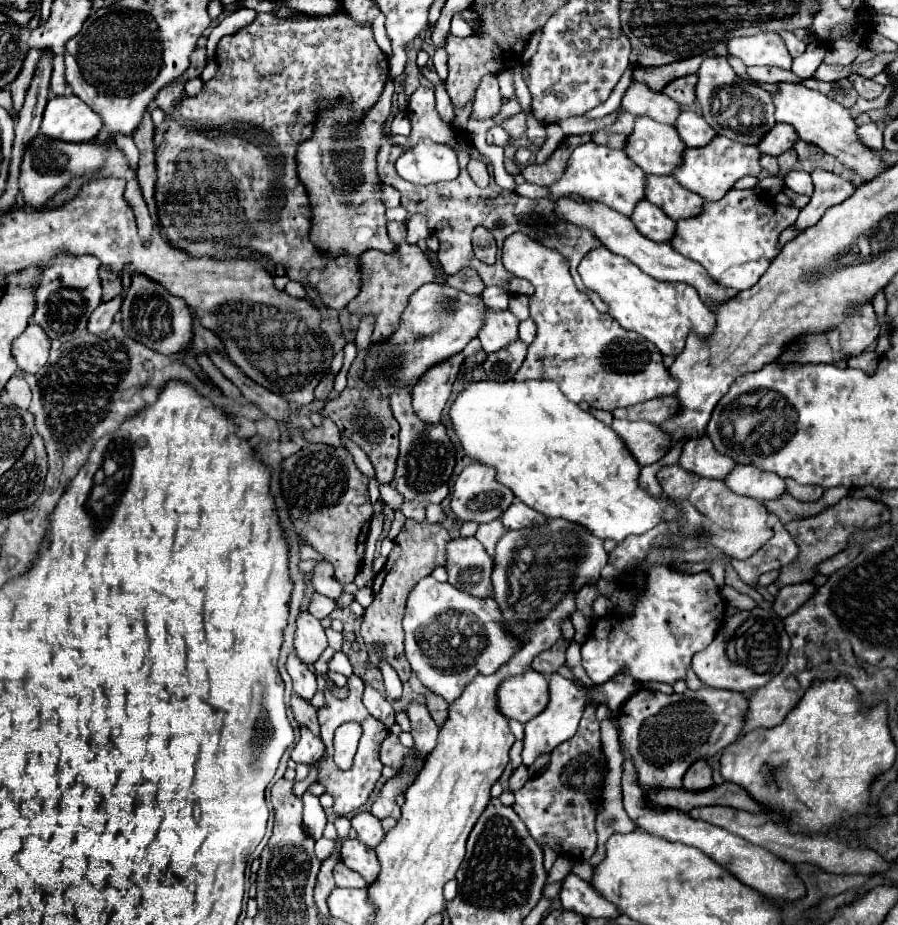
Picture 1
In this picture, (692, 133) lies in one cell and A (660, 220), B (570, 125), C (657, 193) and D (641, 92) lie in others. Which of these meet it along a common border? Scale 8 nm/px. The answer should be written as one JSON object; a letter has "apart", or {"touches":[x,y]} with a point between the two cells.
{"A":"apart","B":"apart","C":"apart","D":{"touches":[676,116]}}

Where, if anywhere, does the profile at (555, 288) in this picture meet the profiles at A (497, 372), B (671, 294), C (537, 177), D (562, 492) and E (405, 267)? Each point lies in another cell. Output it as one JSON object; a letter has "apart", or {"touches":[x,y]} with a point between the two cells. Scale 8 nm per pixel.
{"A":{"touches":[522,362]},"B":{"touches":[637,333]},"C":"apart","D":{"touches":[553,381]},"E":"apart"}

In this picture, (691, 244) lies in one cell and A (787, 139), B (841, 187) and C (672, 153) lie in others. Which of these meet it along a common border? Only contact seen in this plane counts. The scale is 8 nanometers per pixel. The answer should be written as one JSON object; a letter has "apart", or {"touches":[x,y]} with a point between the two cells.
{"A":"apart","B":{"touches":[796,218]},"C":"apart"}

